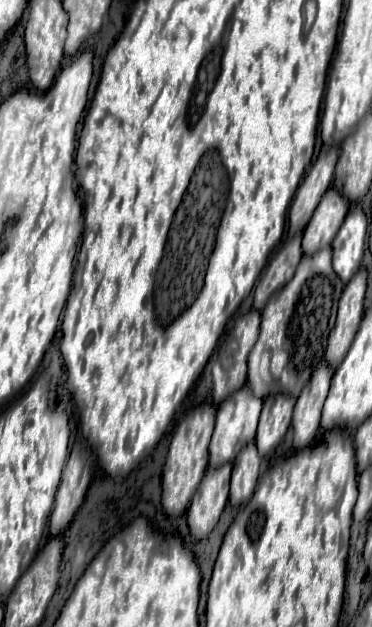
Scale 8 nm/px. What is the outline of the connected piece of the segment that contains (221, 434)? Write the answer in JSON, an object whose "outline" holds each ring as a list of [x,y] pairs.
{"outline":[[[244,384],[240,390],[230,394],[218,406],[216,426],[214,426],[214,434],[212,434],[212,440],[210,440],[210,466],[222,466],[226,462],[232,462],[236,458],[236,454],[240,452],[240,448],[254,440],[260,410],[262,410],[262,398],[252,394],[250,384]]]}

